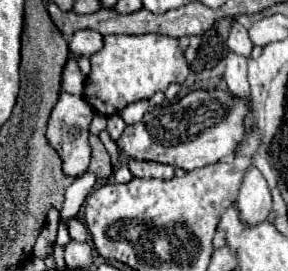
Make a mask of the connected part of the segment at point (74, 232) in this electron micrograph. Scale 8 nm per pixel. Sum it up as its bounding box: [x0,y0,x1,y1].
[69,217,87,241]

